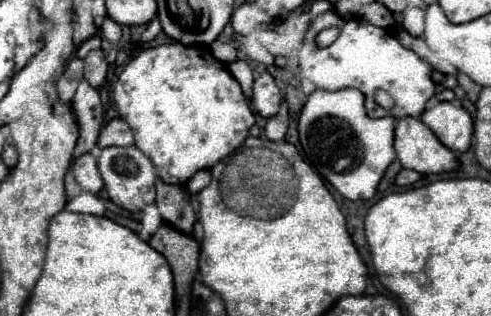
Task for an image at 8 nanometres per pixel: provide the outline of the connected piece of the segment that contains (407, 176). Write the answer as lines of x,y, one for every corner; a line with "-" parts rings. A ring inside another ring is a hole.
401,169
401,171
399,171
399,175
395,177
395,183
397,183
397,185
401,185
401,187
407,187
407,185
413,185
417,179
419,179
419,173
417,173
417,171

